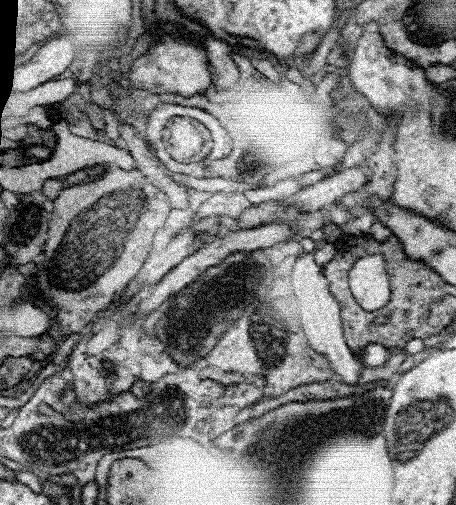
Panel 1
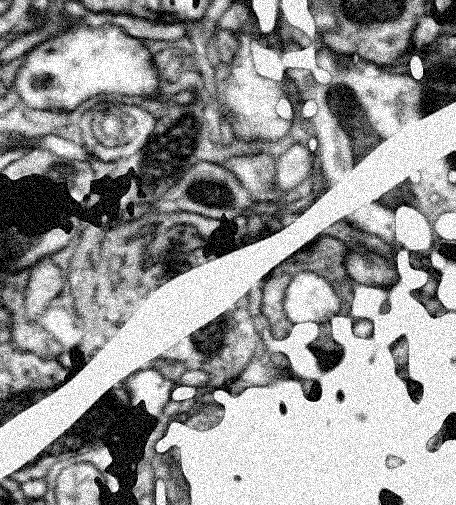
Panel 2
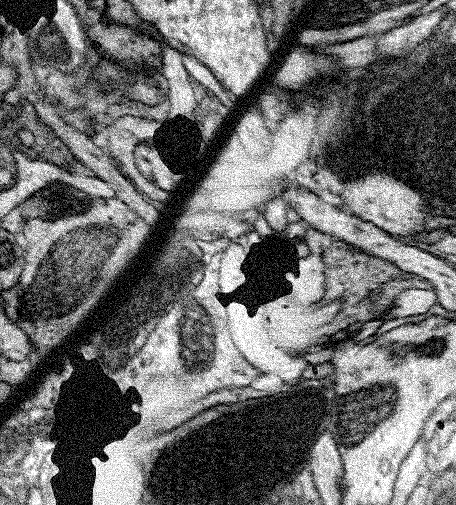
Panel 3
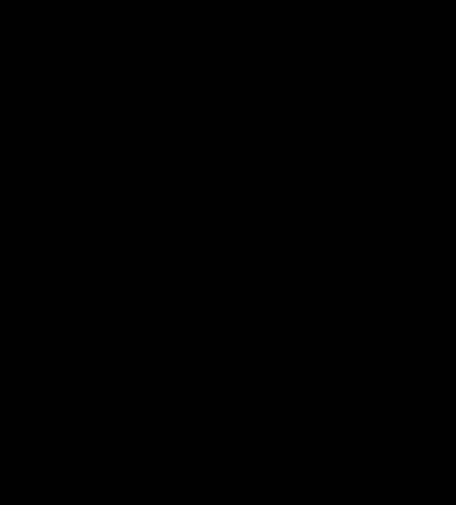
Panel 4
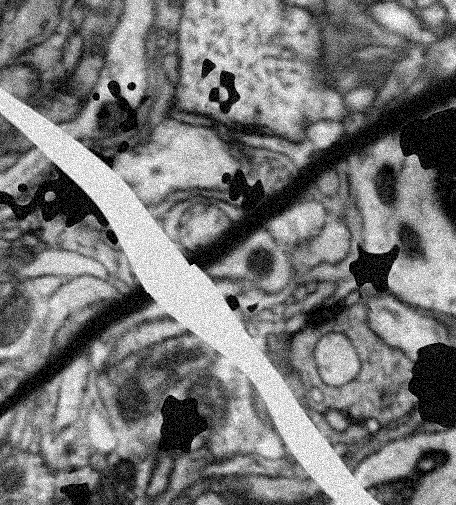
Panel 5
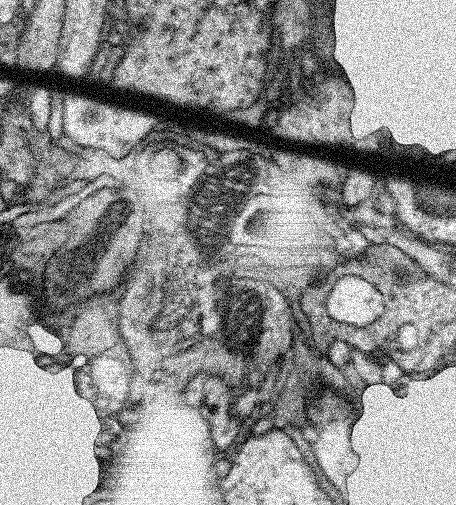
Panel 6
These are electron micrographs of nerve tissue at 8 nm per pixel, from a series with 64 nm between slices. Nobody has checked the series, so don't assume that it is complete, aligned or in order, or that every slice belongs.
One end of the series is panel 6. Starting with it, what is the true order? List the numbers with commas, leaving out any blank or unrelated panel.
6, 2, 5, 1, 3

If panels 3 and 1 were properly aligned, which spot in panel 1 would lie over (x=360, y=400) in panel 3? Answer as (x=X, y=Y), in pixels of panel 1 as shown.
(x=414, y=413)

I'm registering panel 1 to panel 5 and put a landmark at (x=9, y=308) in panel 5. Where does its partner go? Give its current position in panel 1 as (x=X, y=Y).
(x=20, y=214)

